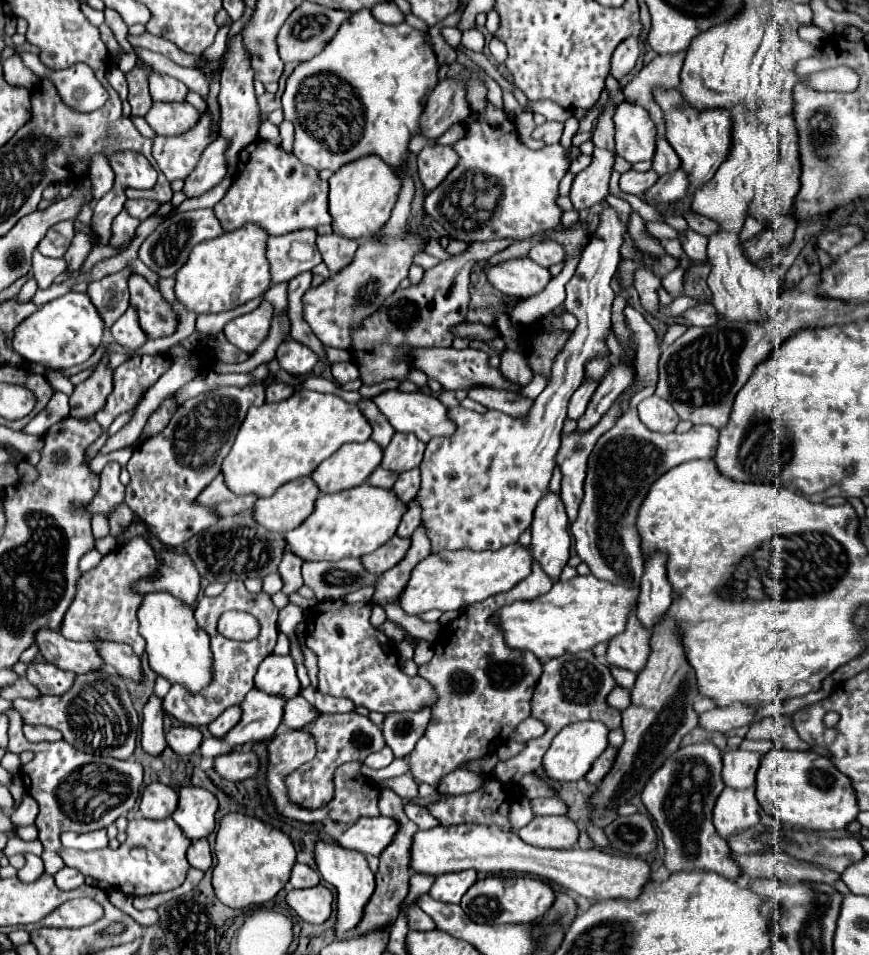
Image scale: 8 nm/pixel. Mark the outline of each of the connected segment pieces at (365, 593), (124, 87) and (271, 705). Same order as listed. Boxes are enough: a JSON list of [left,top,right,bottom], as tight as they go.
[[343,587,373,603],[106,66,128,100],[199,687,287,757]]

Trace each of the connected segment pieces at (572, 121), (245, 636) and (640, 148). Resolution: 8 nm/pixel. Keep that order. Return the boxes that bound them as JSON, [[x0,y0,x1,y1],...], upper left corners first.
[[560,117,579,147],[219,611,259,641],[613,101,657,163]]

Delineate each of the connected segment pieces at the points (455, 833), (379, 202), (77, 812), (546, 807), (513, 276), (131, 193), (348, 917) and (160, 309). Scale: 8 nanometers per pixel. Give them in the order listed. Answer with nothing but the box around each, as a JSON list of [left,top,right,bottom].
[[411,825,649,901],[329,157,401,239],[7,709,143,875],[531,797,569,815],[487,257,553,299],[127,171,173,203],[315,843,375,937],[129,273,175,339]]

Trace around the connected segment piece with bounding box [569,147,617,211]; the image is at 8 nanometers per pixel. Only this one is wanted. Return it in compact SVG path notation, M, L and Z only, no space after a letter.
M595 147L593 161L587 169L575 175L573 187L571 187L571 201L575 211L589 209L595 203L603 203L607 199L609 191L609 179L615 165L615 153Z

